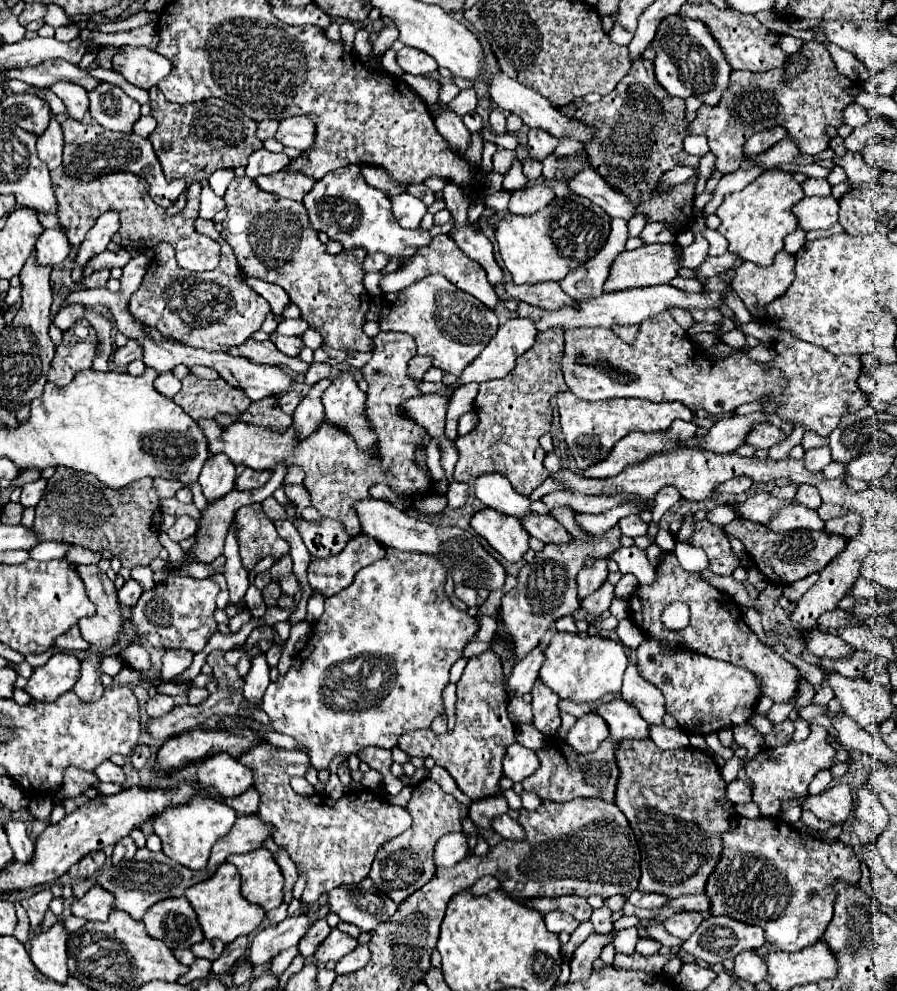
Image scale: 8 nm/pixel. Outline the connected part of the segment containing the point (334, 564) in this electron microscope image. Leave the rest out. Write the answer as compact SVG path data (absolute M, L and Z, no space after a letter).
M354 536L346 548L330 558L314 558L308 566L308 582L312 590L324 596L338 594L356 576L358 570L384 556L384 548L370 536Z

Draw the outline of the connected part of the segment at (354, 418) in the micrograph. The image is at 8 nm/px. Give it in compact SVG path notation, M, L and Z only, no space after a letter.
M348 370L340 372L322 396L326 420L352 434L362 450L370 450L376 442L376 434L370 430L364 416L364 402L366 394L358 388L356 378Z

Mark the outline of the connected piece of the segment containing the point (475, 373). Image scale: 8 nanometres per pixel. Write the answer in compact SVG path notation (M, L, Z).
M520 316L508 320L506 324L502 324L502 326L498 328L496 336L490 340L490 344L482 350L482 354L462 372L462 376L460 376L458 382L452 386L452 390L458 388L458 386L462 386L462 384L466 384L466 382L486 382L486 380L496 380L496 378L508 376L508 372L514 368L516 358L522 356L528 348L534 346L534 340L536 340L536 336L538 336L538 330L534 328L534 324L536 324L536 322L534 322L532 318L520 318Z

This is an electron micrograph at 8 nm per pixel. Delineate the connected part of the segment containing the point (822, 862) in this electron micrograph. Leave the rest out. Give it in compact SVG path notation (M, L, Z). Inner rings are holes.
M734 814L730 818L730 830L724 832L724 854L710 874L706 884L706 894L710 896L710 912L712 914L730 914L736 920L758 924L764 928L766 940L784 952L798 952L810 944L816 944L830 920L832 920L832 904L836 898L836 890L832 888L834 880L846 880L854 884L860 880L860 862L850 846L844 842L824 842L818 838L804 836L782 818L756 818L748 820L744 816Z

